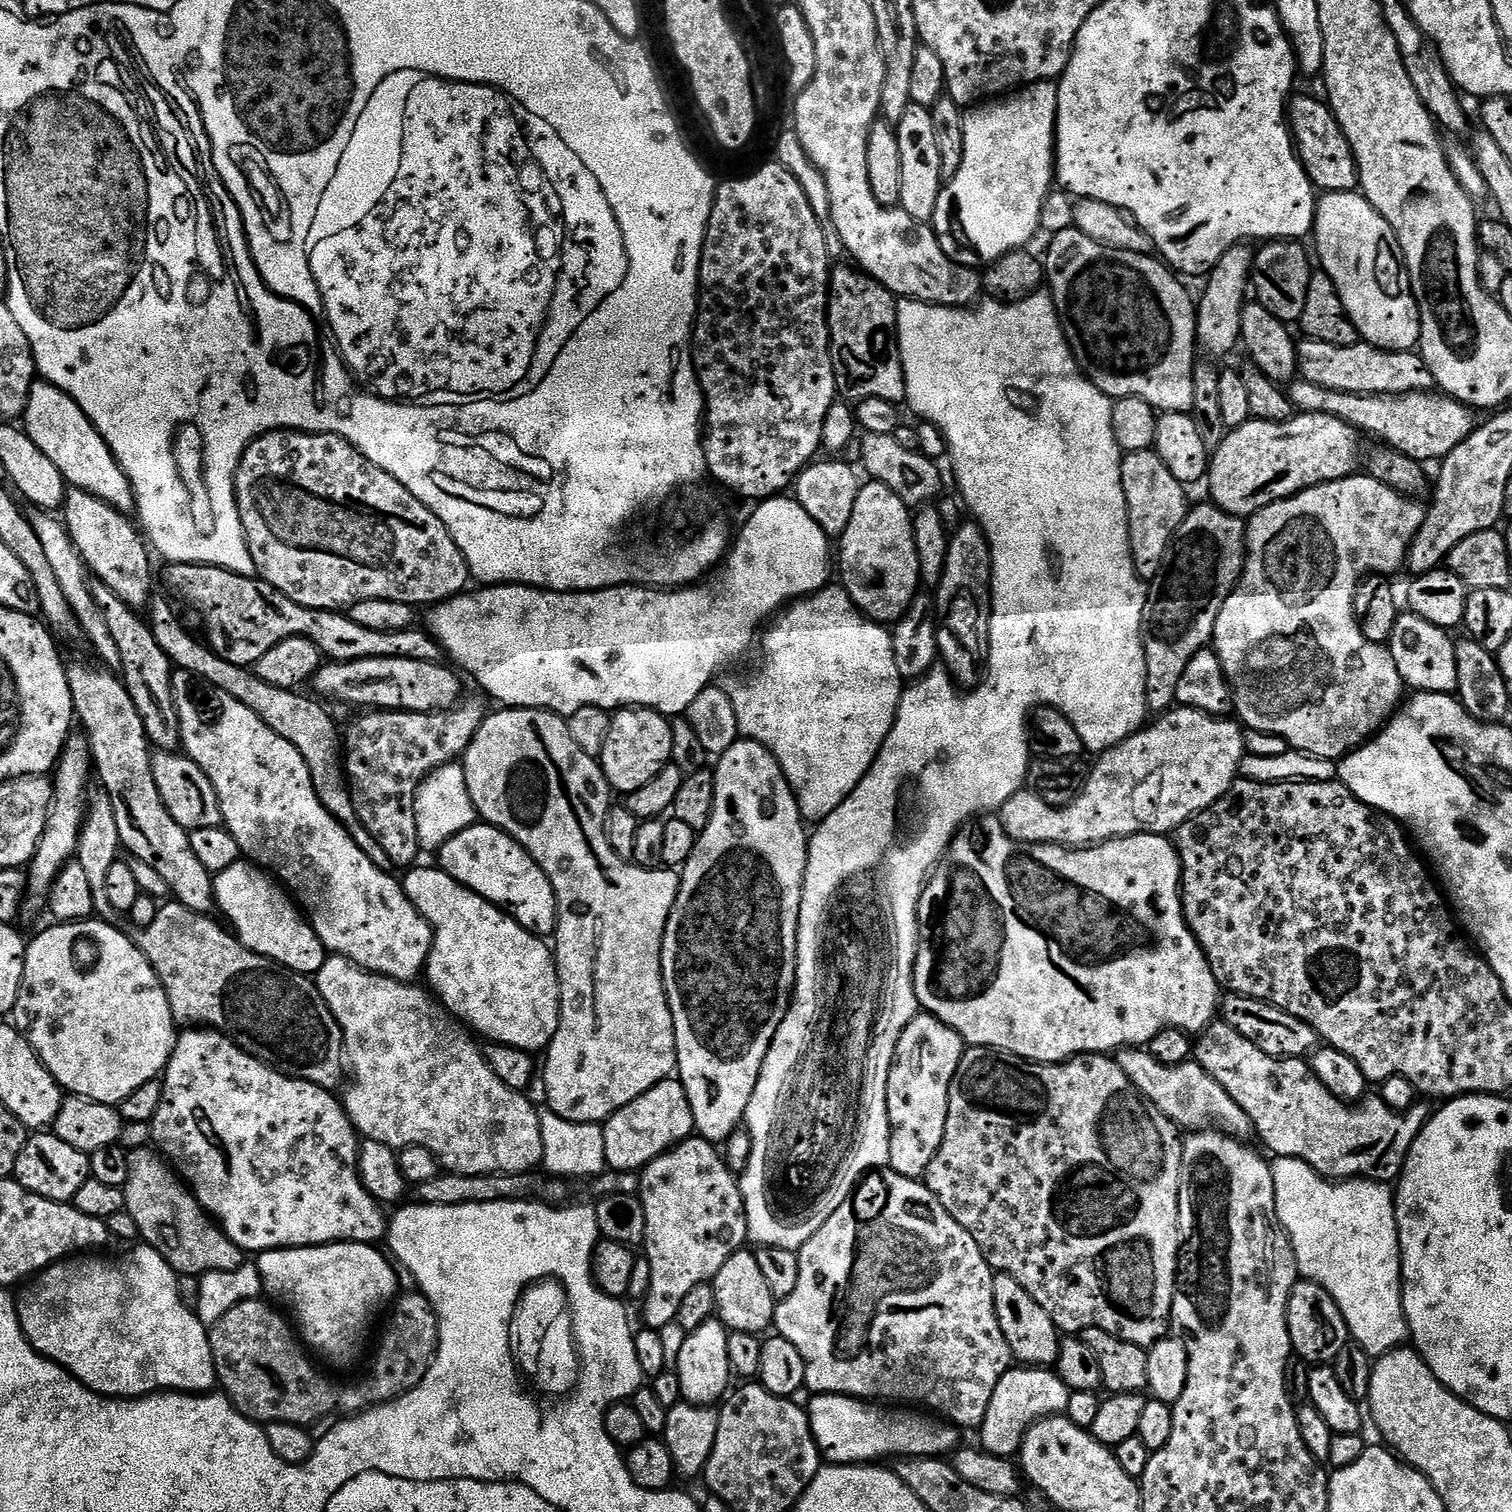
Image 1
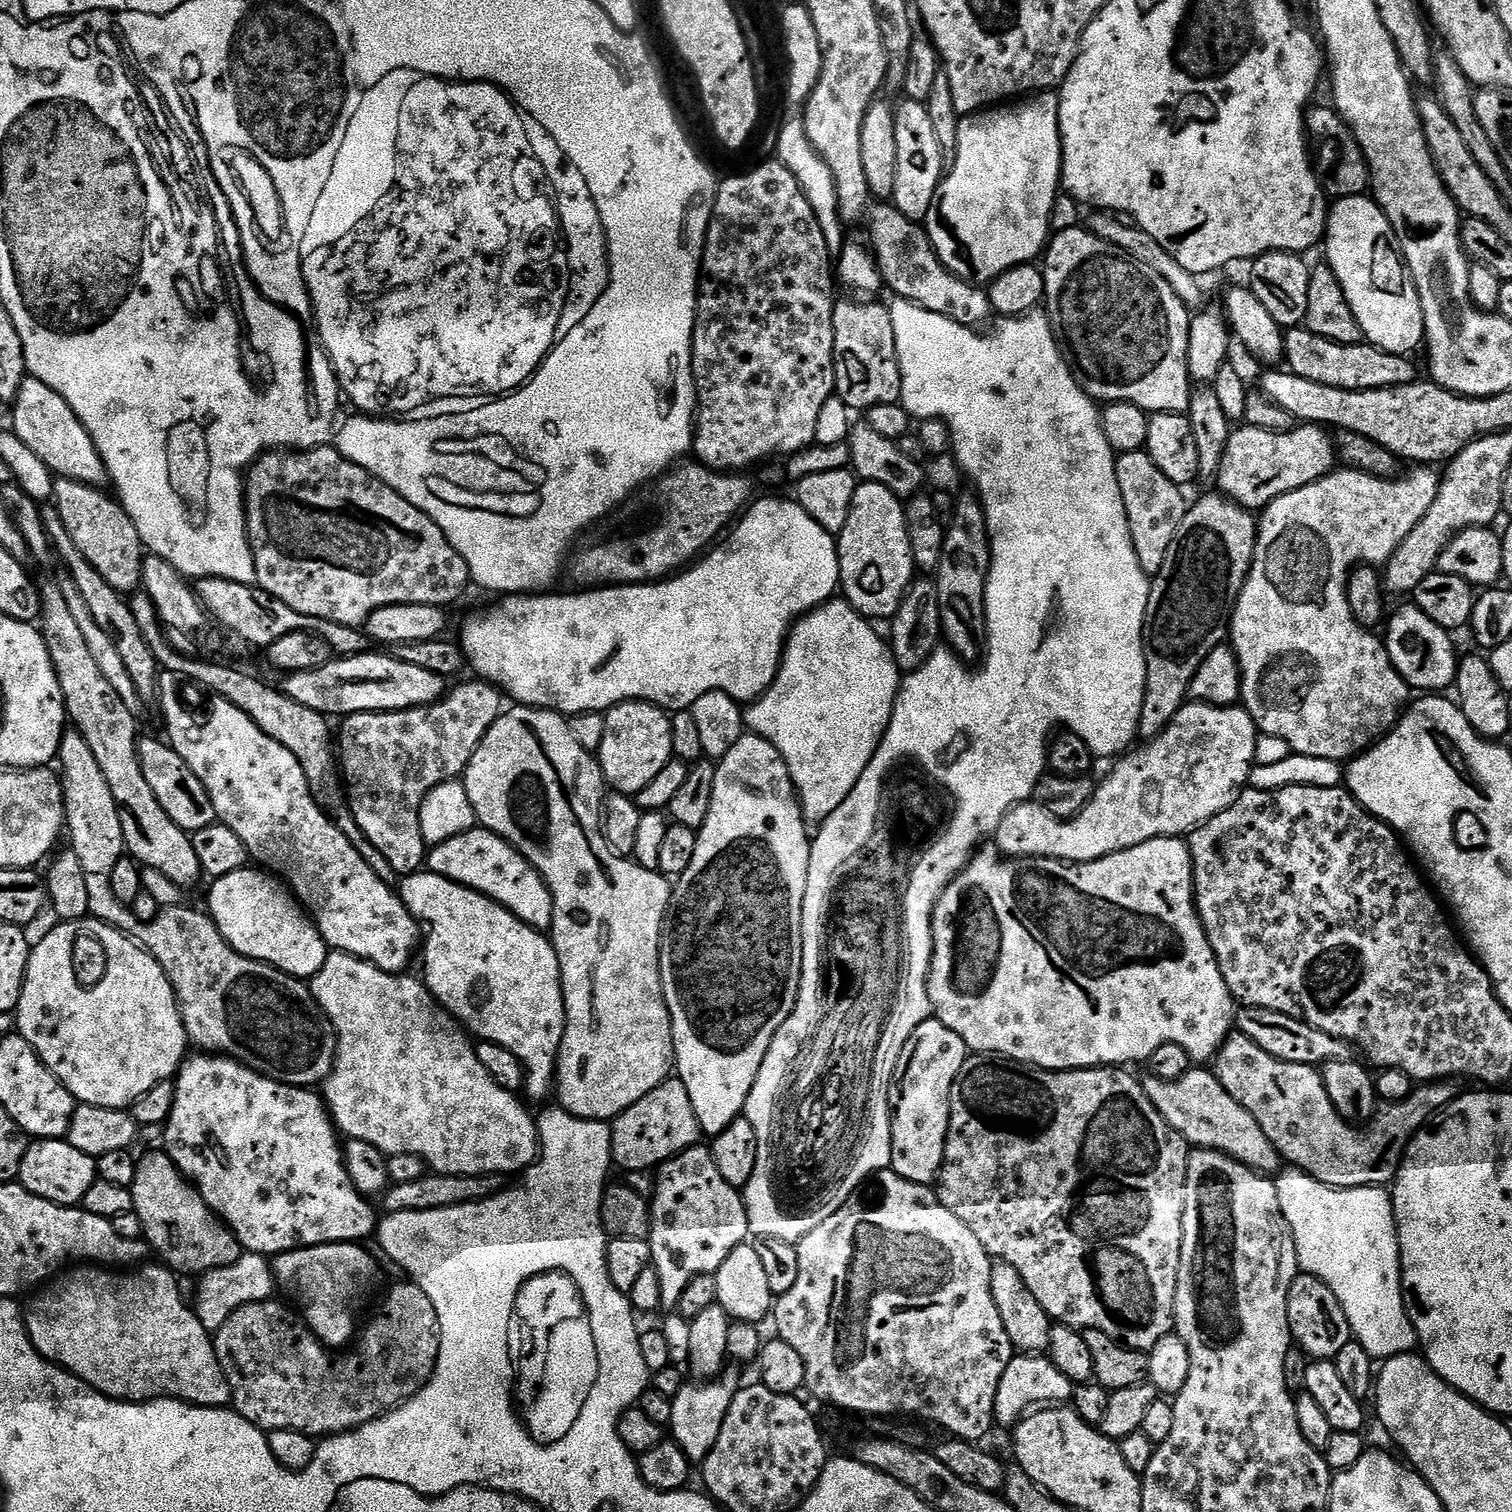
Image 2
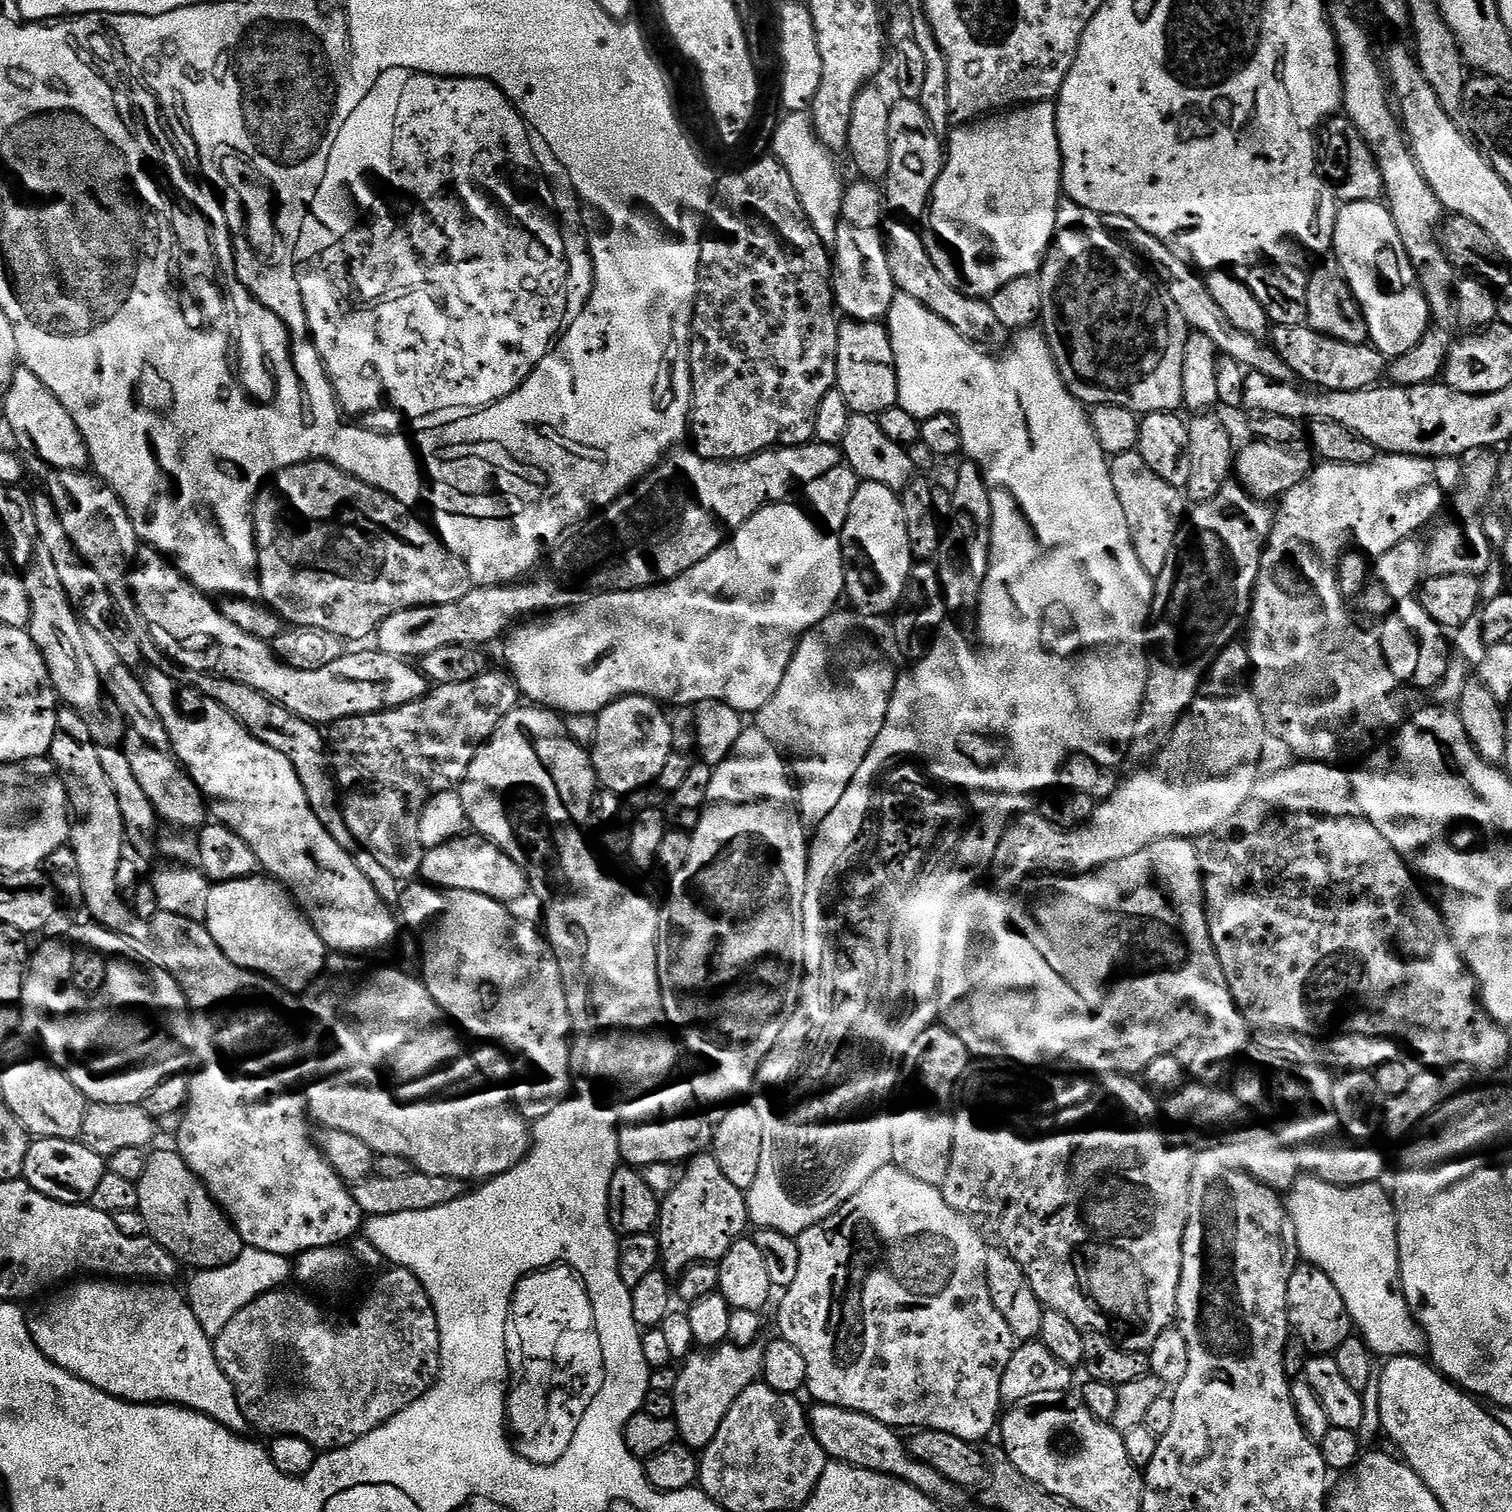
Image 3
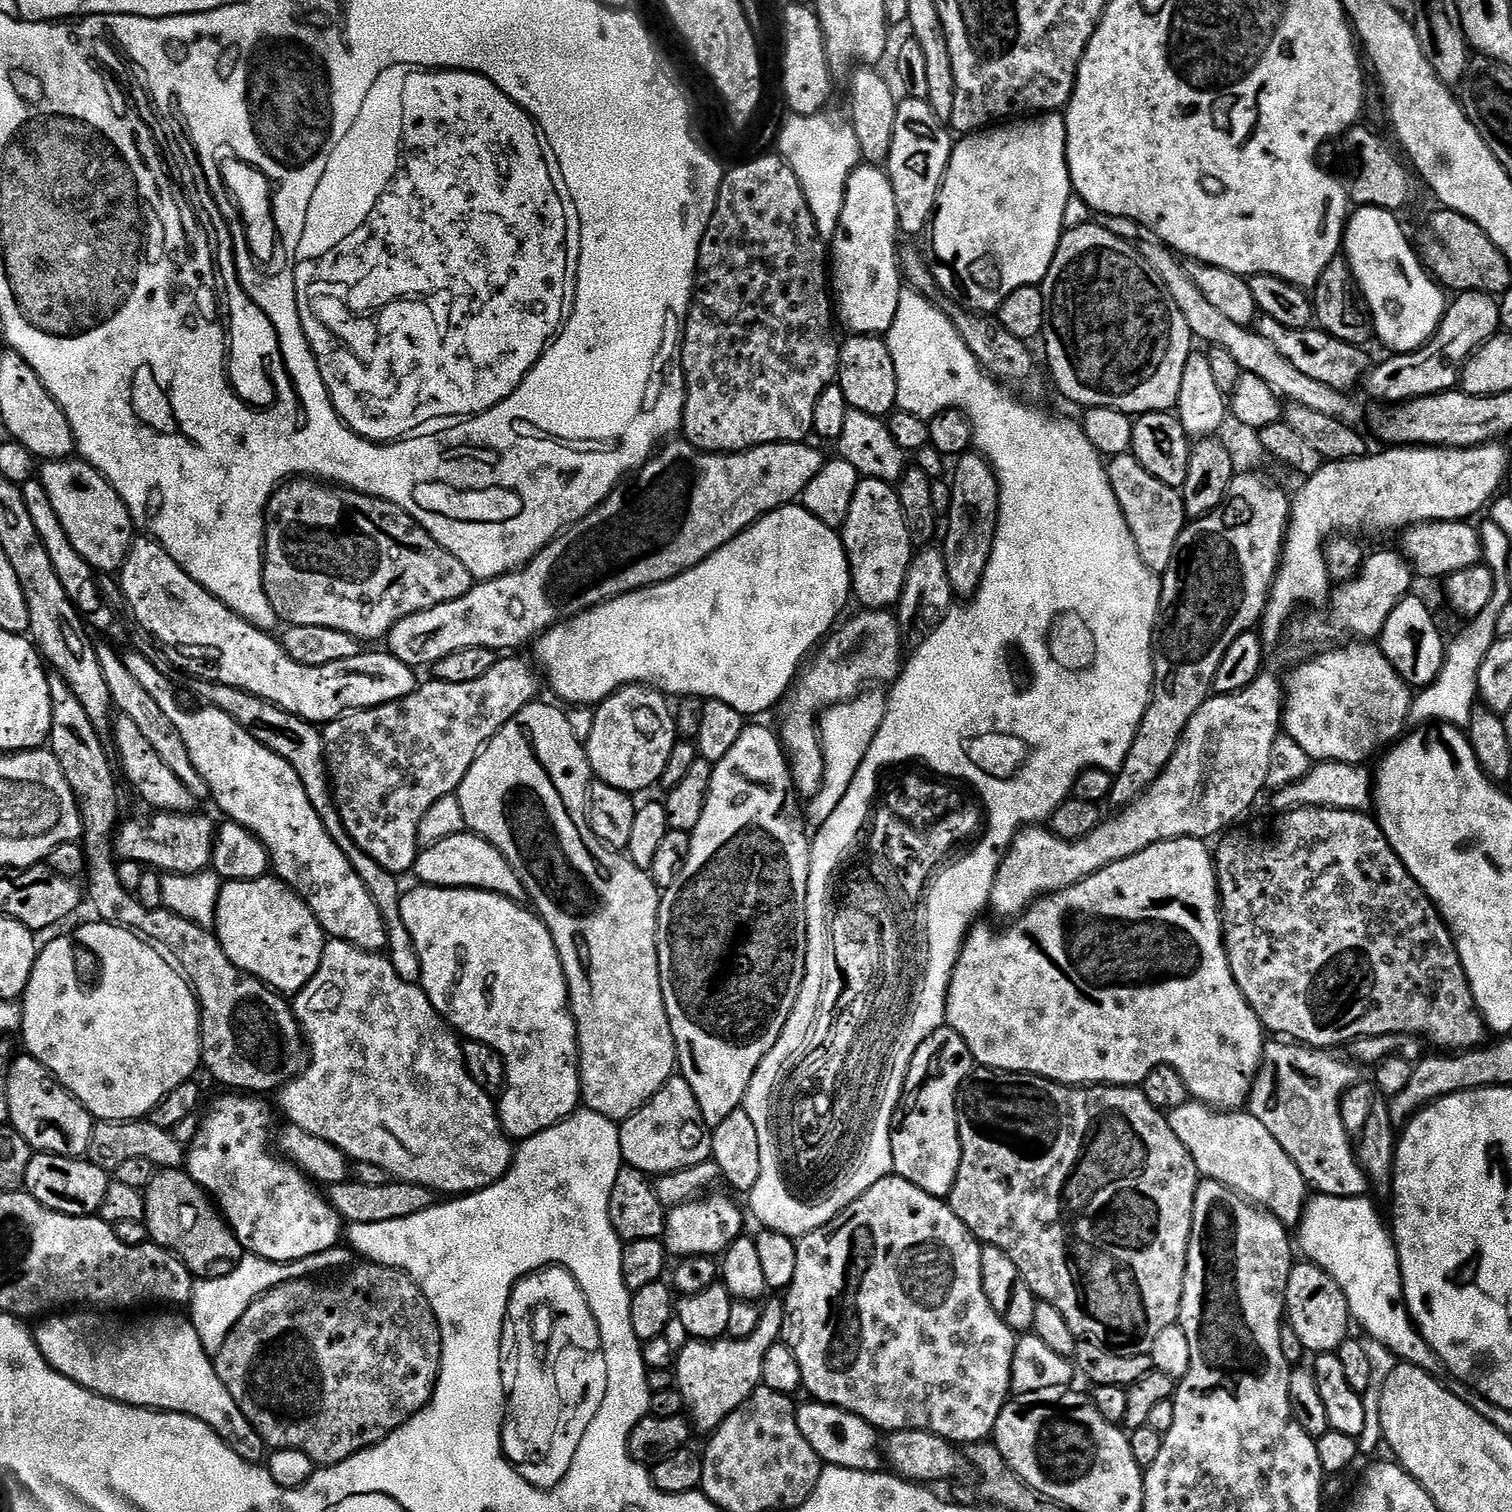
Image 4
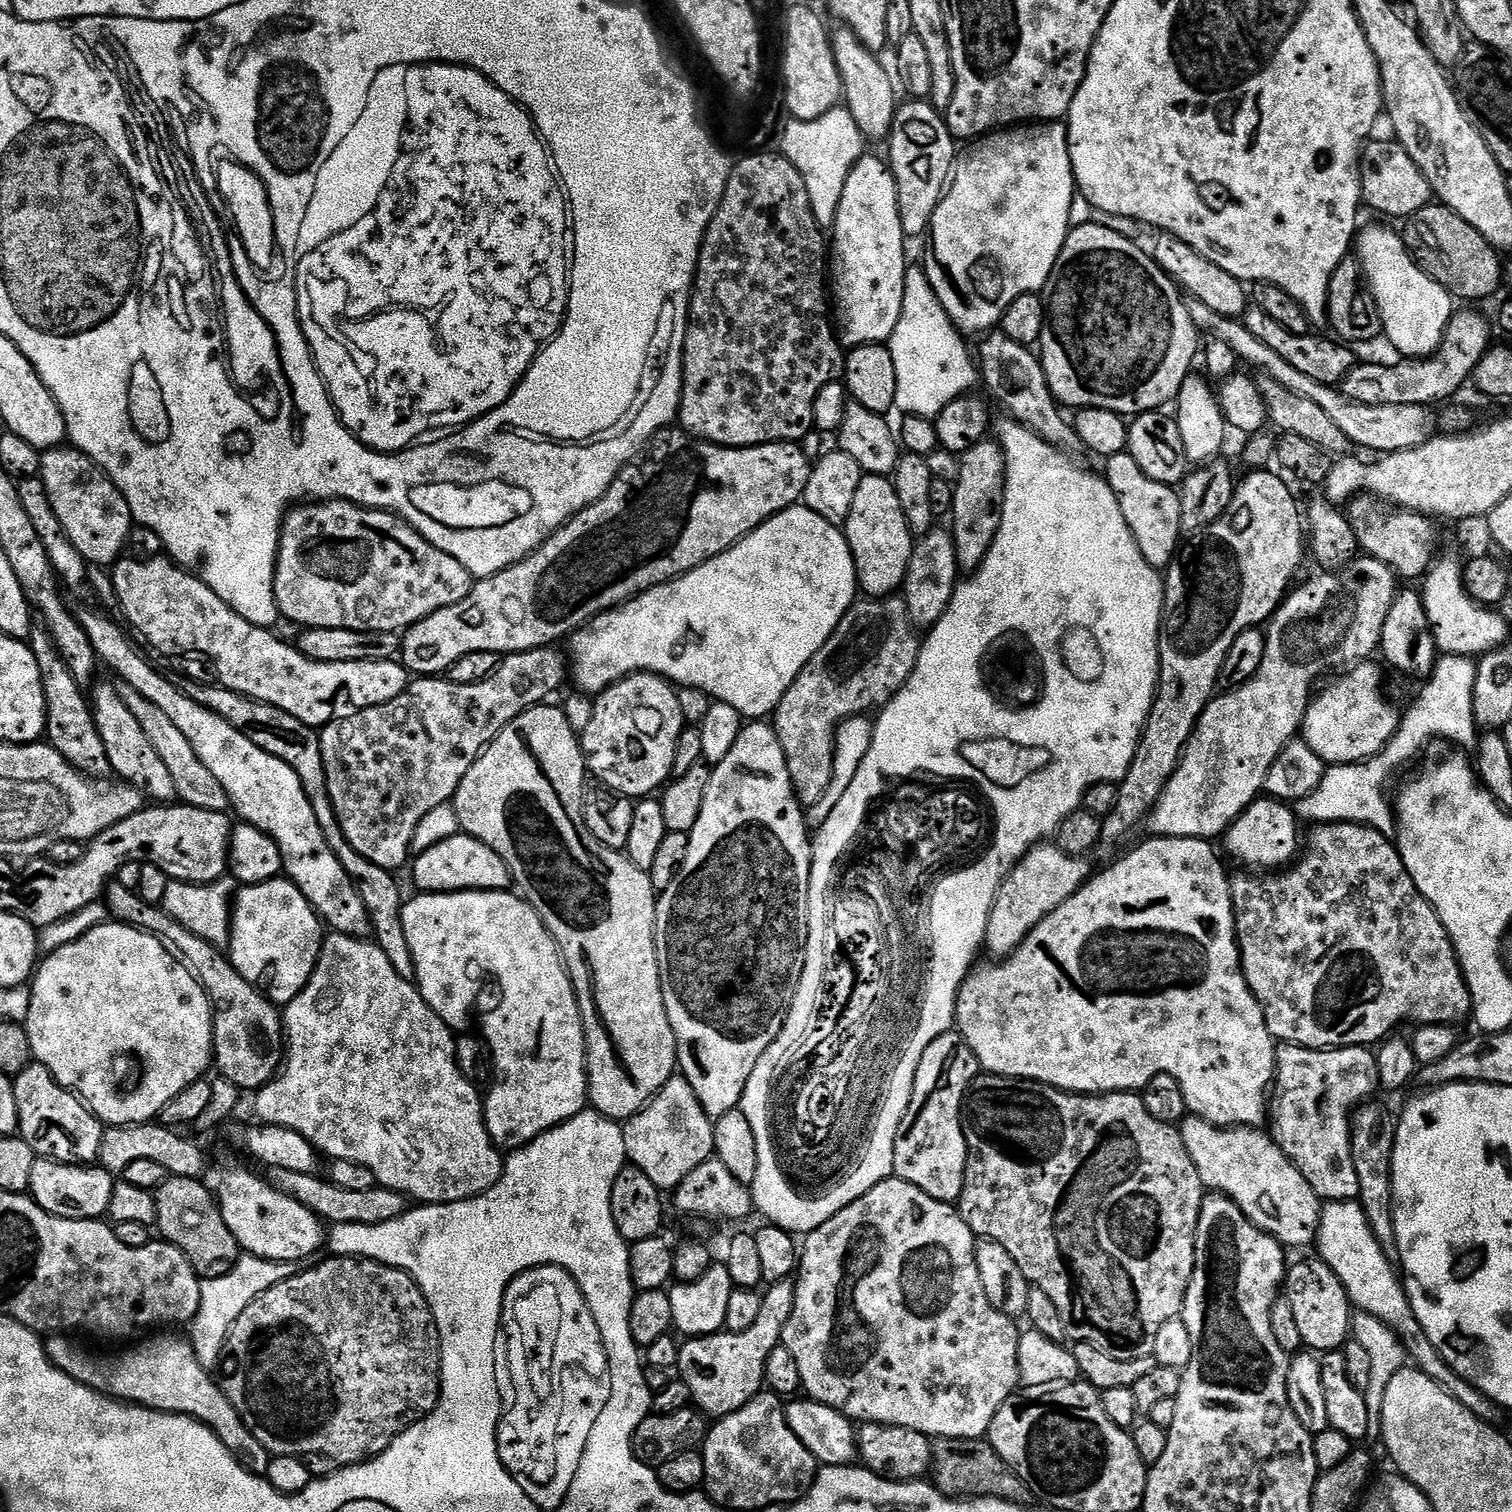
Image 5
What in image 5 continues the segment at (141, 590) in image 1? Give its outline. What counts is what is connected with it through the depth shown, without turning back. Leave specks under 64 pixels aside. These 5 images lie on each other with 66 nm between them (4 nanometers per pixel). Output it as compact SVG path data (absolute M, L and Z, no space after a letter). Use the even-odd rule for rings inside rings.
M61 446L49 448L40 457L39 478L46 486L46 494L50 506L54 506L54 514L58 514L58 522L62 522L62 530L74 542L74 550L82 554L82 558L87 560L92 566L112 566L121 559L124 543L128 540L128 535L134 529L132 511L126 502L126 498L114 486L114 482L104 473L96 463L84 452L78 451L71 446Z

